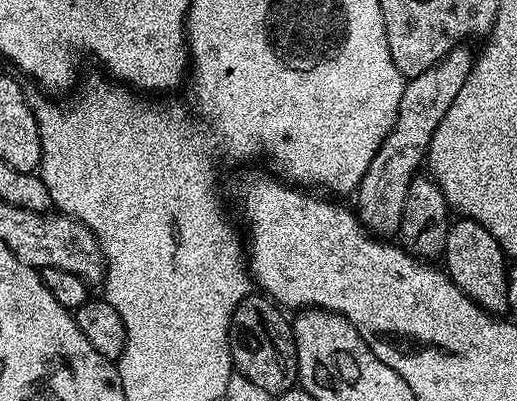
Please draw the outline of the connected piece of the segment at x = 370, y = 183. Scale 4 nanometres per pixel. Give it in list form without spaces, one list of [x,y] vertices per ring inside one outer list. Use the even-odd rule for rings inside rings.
[[[467,44],[455,46],[440,62],[433,64],[433,68],[404,81],[393,128],[377,148],[365,176],[359,181],[357,217],[364,231],[375,236],[398,235],[401,216],[405,212],[405,196],[418,171],[415,169],[424,165],[437,124],[441,124],[445,112],[449,112],[449,104],[457,100],[461,84],[465,84],[469,72],[475,67],[476,55],[471,54],[469,47]]]

